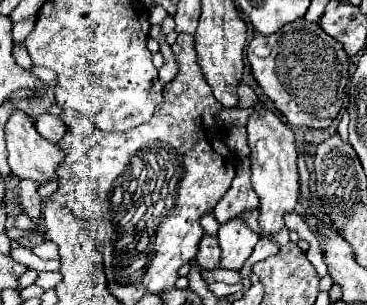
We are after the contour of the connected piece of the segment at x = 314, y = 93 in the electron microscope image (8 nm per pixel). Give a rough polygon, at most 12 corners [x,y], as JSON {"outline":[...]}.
{"outline":[[317,22],[255,34],[247,58],[293,126],[345,106],[349,56]]}

